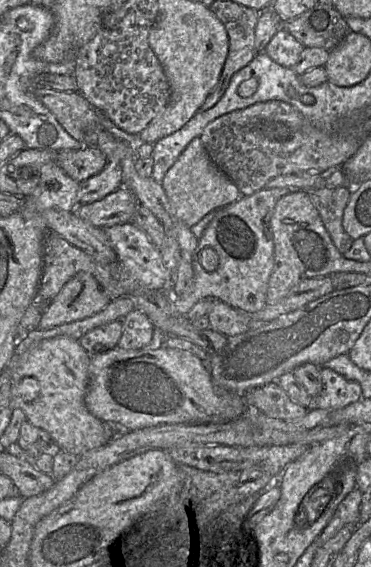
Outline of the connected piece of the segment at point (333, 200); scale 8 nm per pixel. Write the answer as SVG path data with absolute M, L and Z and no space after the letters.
M325 186L307 192L335 247L341 254L346 253L354 241L342 226L344 209L351 195L350 189Z

